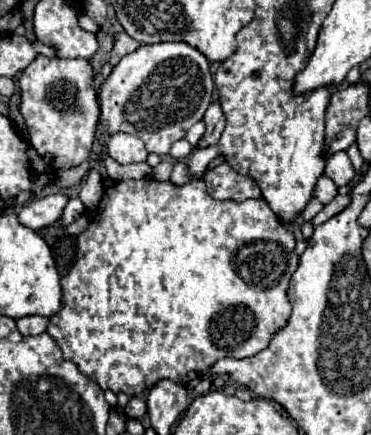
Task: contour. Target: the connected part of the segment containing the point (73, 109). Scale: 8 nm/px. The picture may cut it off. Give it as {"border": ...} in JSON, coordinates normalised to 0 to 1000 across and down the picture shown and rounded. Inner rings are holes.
{"border":[[[94,133],[57,170],[57,267],[67,276],[78,326],[100,345],[111,363],[137,363],[143,391],[170,395],[213,382],[240,363],[251,340],[256,299],[267,280],[267,234],[261,211],[251,202],[251,147],[240,133]]]}

